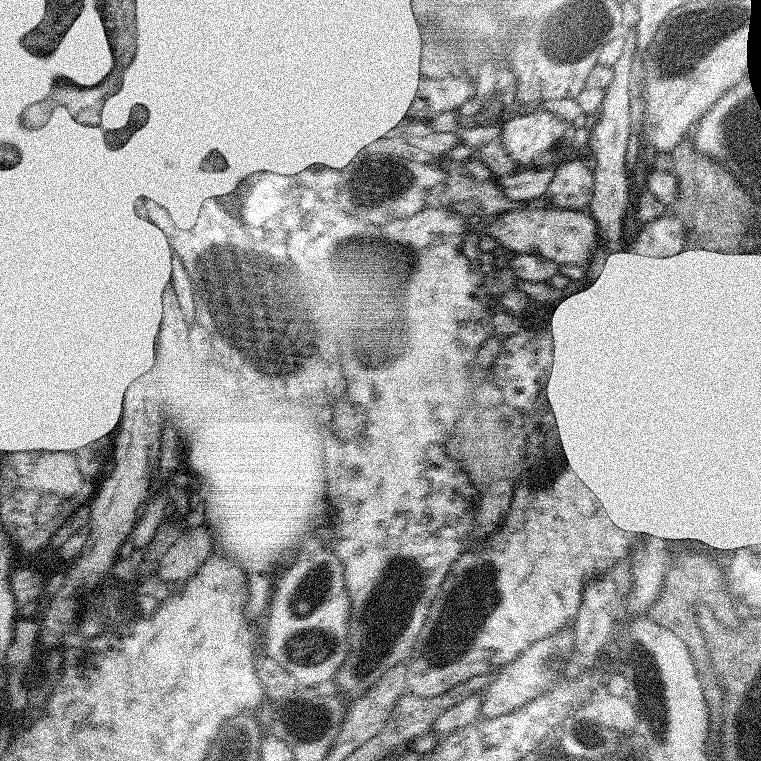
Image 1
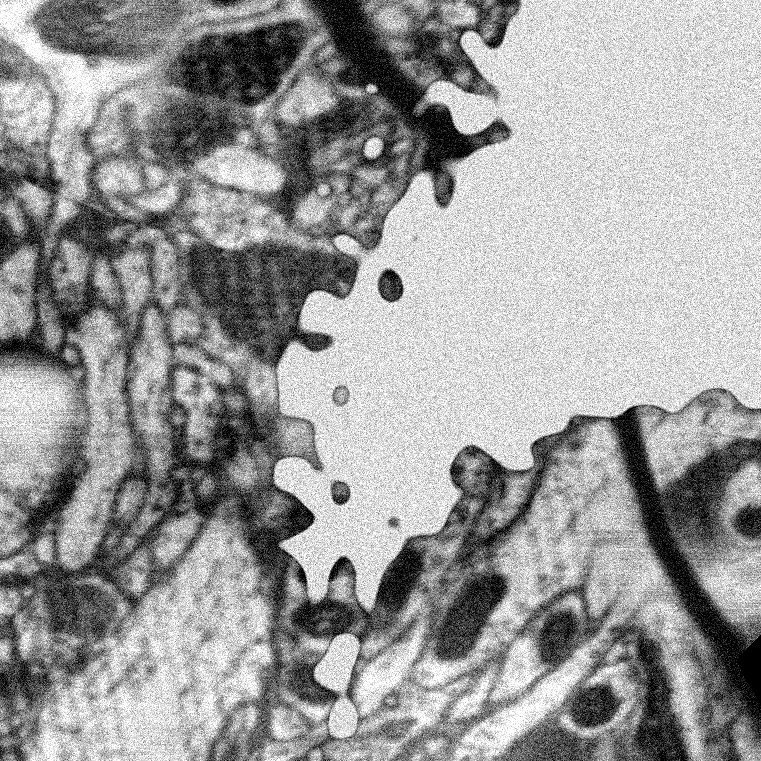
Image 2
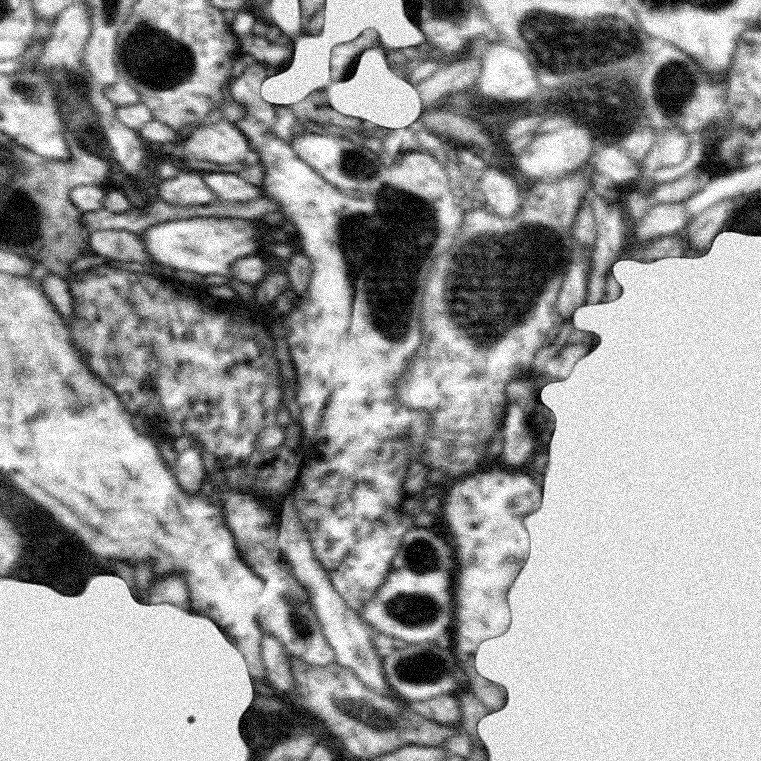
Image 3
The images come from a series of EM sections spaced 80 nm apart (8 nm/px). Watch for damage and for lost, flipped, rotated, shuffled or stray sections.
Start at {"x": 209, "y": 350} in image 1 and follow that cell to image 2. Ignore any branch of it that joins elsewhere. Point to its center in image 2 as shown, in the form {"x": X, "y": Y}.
{"x": 183, "y": 323}

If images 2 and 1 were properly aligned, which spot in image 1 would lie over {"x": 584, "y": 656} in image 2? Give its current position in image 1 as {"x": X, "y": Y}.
{"x": 585, "y": 676}

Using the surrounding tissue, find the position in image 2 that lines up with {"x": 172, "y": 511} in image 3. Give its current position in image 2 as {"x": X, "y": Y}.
{"x": 609, "y": 448}

